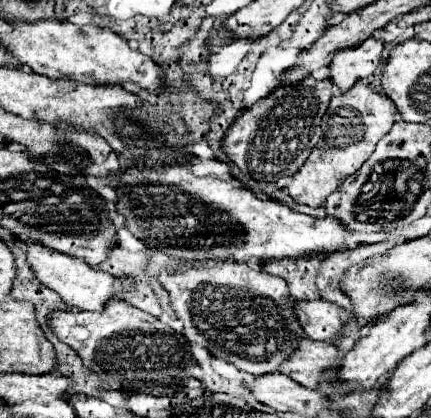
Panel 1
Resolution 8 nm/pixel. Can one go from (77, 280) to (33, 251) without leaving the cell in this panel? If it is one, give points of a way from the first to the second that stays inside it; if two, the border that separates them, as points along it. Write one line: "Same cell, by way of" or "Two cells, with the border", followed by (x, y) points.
Same cell, by way of (55, 264)

